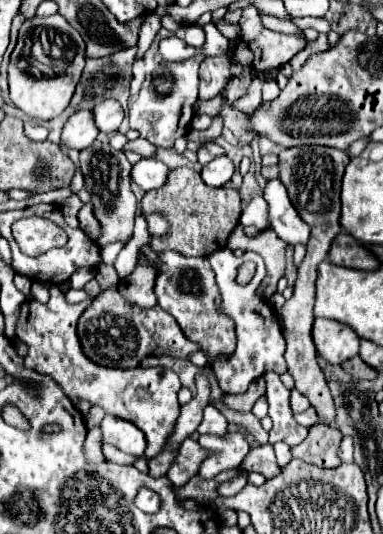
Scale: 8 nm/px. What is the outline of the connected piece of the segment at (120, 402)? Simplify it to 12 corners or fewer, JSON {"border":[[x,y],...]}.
{"border":[[24,301],[16,337],[24,365],[70,399],[134,423],[162,451],[180,415],[174,371],[110,369],[82,353],[68,305]]}

